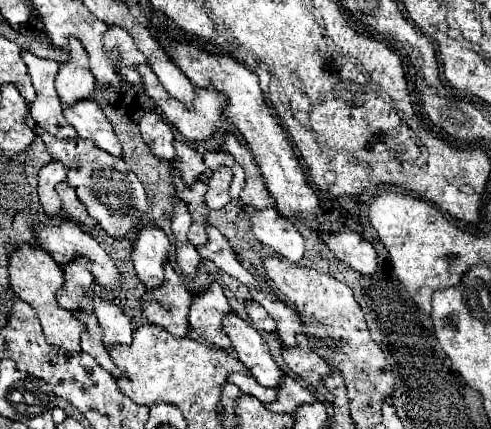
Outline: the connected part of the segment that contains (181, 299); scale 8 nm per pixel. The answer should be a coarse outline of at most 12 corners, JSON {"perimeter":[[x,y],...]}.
{"perimeter":[[165,263],[163,285],[141,297],[141,315],[185,337],[191,293]]}

